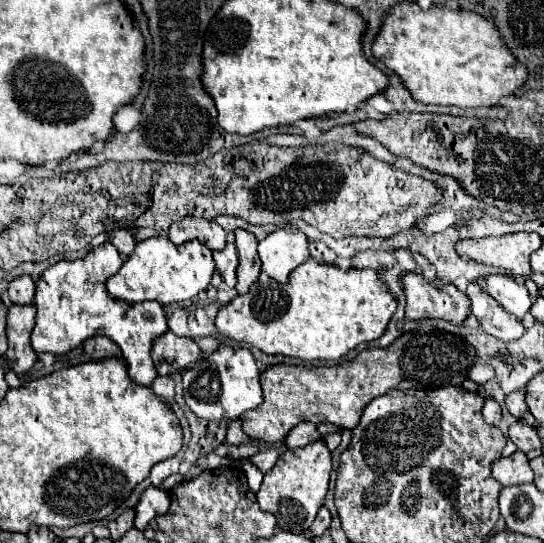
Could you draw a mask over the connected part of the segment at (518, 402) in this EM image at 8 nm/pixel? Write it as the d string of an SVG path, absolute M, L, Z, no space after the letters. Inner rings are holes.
M518 390L518 392L508 394L506 406L508 406L510 414L514 414L516 418L522 418L524 414L528 414L528 408L526 408L526 392L524 390Z

